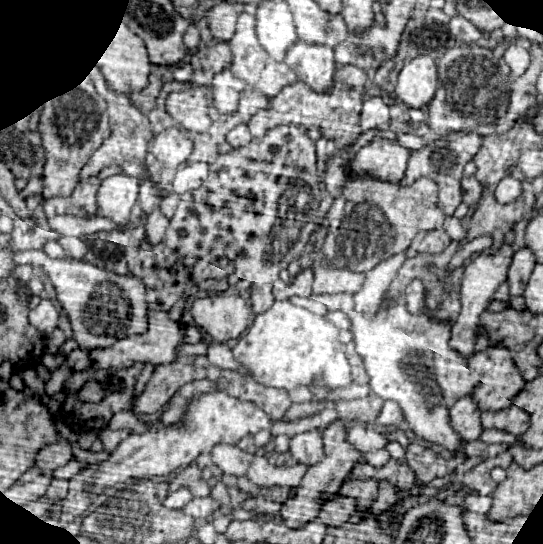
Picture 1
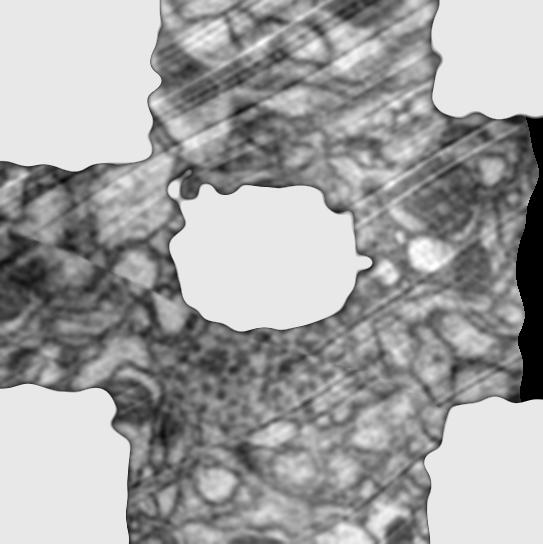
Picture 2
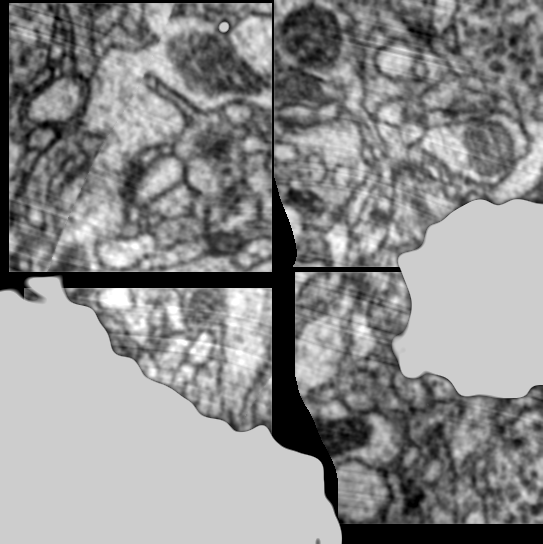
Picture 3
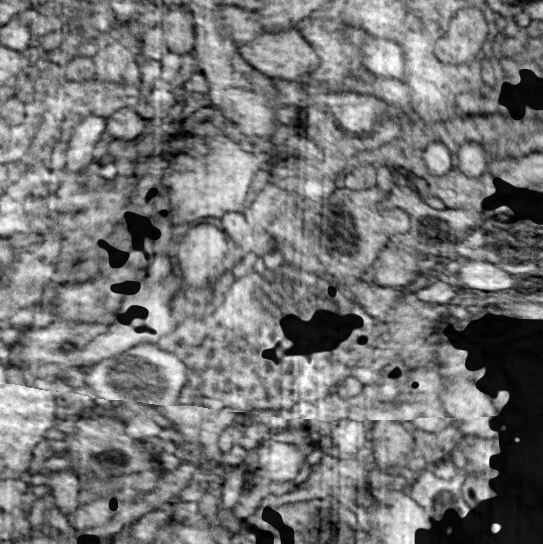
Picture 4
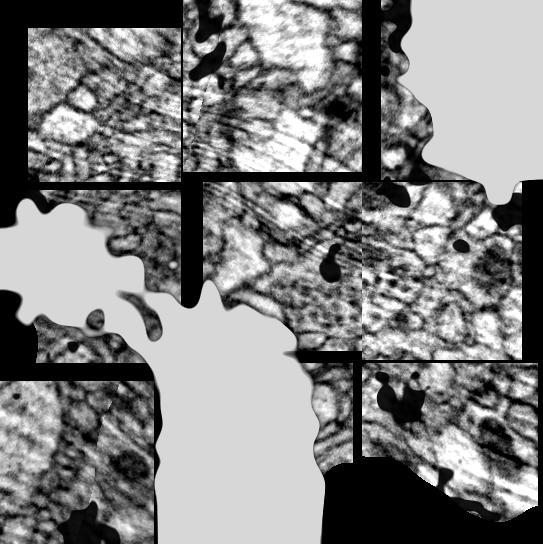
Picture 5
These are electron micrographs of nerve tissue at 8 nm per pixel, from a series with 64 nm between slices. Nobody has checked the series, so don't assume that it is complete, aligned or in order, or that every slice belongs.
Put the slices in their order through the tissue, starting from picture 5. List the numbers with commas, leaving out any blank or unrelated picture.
5, 4, 1, 2, 3

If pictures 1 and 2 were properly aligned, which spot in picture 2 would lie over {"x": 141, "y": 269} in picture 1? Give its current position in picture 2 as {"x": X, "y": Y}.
{"x": 174, "y": 394}

